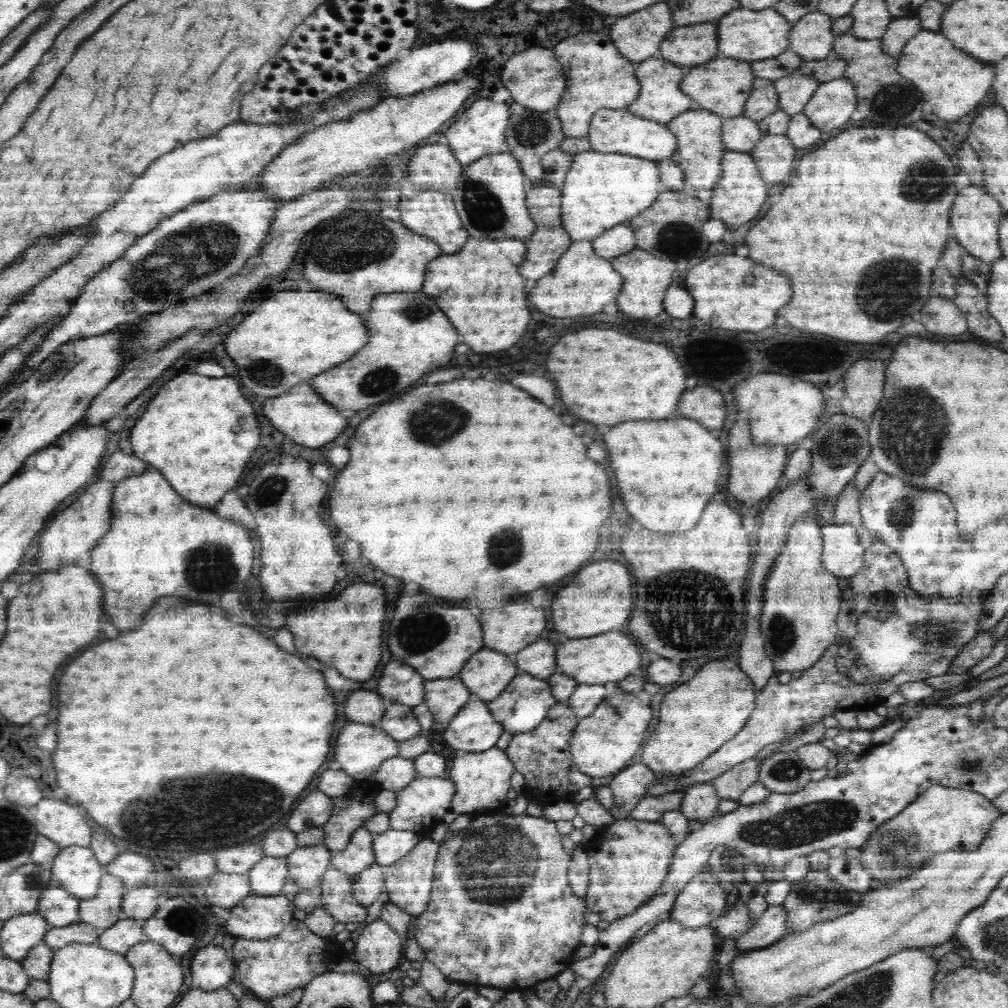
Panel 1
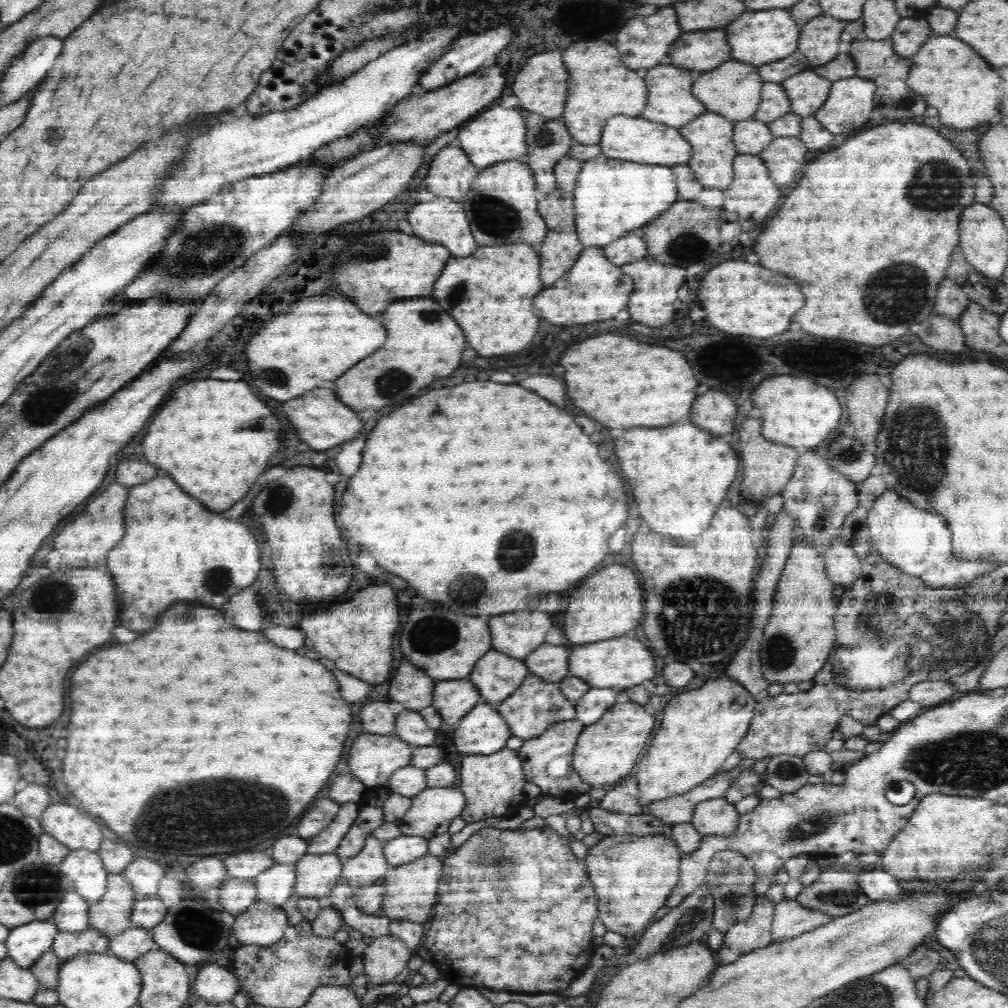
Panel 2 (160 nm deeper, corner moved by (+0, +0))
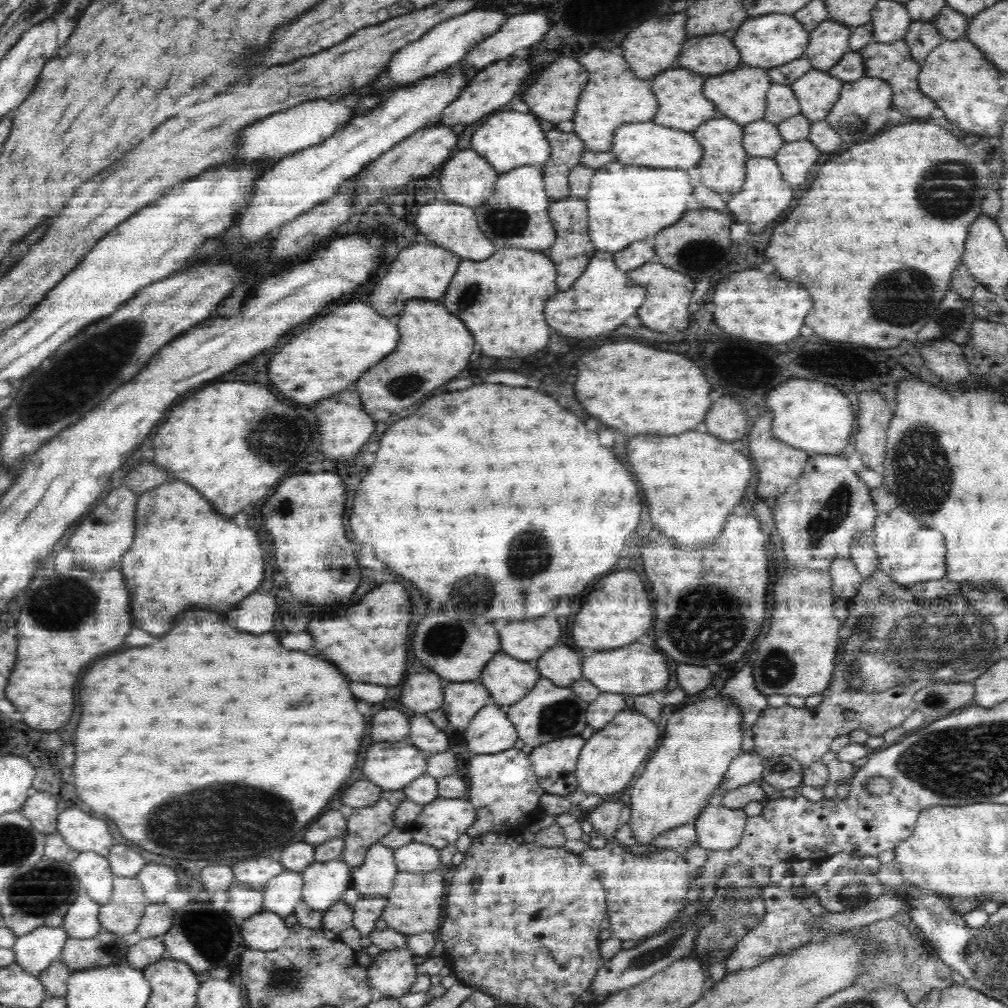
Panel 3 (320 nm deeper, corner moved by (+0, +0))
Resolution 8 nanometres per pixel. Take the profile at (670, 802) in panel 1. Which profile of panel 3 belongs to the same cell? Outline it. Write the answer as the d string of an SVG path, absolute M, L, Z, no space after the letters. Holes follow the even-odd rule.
M740 751L729 764L728 772L724 774L724 782L720 784L720 788L714 794L715 799L711 799L714 805L723 798L723 794L734 787L739 787L759 780L764 772L764 764L762 760L765 758L756 753L756 751L743 752Z

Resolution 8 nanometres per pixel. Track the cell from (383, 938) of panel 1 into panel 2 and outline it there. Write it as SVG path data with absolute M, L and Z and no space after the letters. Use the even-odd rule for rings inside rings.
M392 934L374 939L361 955L369 984L384 986L400 980L407 973L406 965L413 955L414 952L408 949L404 940Z

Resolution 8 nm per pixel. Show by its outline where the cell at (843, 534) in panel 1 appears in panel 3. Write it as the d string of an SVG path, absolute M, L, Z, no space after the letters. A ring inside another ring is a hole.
M836 558L829 572L832 577L833 595L836 598L848 601L856 596L856 590L863 582L863 576L850 558Z

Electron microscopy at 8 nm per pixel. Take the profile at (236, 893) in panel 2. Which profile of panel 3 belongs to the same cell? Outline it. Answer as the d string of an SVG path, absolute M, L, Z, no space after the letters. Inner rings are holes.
M232 886L228 890L228 904L226 910L240 918L238 926L242 924L242 920L250 918L254 914L264 910L263 908L264 895L263 890L254 888L242 888L242 886Z

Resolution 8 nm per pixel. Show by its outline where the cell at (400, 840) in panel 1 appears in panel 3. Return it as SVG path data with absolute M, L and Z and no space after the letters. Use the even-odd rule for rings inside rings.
M412 842L394 849L393 853L399 872L407 871L415 874L429 874L432 871L446 872L440 859L439 850L432 846Z

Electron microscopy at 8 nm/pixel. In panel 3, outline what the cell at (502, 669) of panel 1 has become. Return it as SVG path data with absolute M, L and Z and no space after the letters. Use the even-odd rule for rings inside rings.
M500 652L489 659L480 682L488 689L491 702L506 709L524 698L540 677L533 663Z

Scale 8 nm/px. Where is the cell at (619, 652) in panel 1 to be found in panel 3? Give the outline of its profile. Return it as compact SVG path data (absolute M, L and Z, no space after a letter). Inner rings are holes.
M640 642L628 644L628 646L616 647L610 650L602 650L596 654L586 654L581 661L582 676L592 682L601 692L616 692L622 695L640 695L652 692L660 692L666 688L670 680L670 670L666 664L666 658L656 652L650 646L644 646Z

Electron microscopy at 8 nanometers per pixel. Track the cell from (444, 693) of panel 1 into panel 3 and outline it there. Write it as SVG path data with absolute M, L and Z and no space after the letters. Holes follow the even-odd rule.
M480 680L472 682L452 682L444 688L444 710L449 724L465 730L472 718L488 705L490 693L482 686Z

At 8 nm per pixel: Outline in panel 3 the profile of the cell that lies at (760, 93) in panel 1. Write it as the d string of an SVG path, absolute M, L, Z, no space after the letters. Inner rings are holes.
M773 82L766 96L764 119L778 126L780 122L784 122L784 119L800 113L800 102L793 93L792 87Z

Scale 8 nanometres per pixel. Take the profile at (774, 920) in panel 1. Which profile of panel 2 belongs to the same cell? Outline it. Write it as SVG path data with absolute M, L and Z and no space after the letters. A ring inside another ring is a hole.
M784 898L774 910L772 932L775 943L798 937L834 920L826 913L803 907L796 899Z

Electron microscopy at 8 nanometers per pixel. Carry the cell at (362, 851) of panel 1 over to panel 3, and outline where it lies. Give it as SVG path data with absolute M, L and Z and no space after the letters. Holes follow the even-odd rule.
M377 843L364 859L360 867L352 868L351 887L362 896L388 896L399 874L393 850Z

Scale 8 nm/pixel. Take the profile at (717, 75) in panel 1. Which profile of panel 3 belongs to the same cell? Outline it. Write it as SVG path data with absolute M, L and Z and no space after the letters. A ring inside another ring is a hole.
M743 65L724 74L707 76L702 86L702 93L716 105L721 116L731 118L738 125L746 126L750 122L764 119L766 96L772 83L765 69Z

